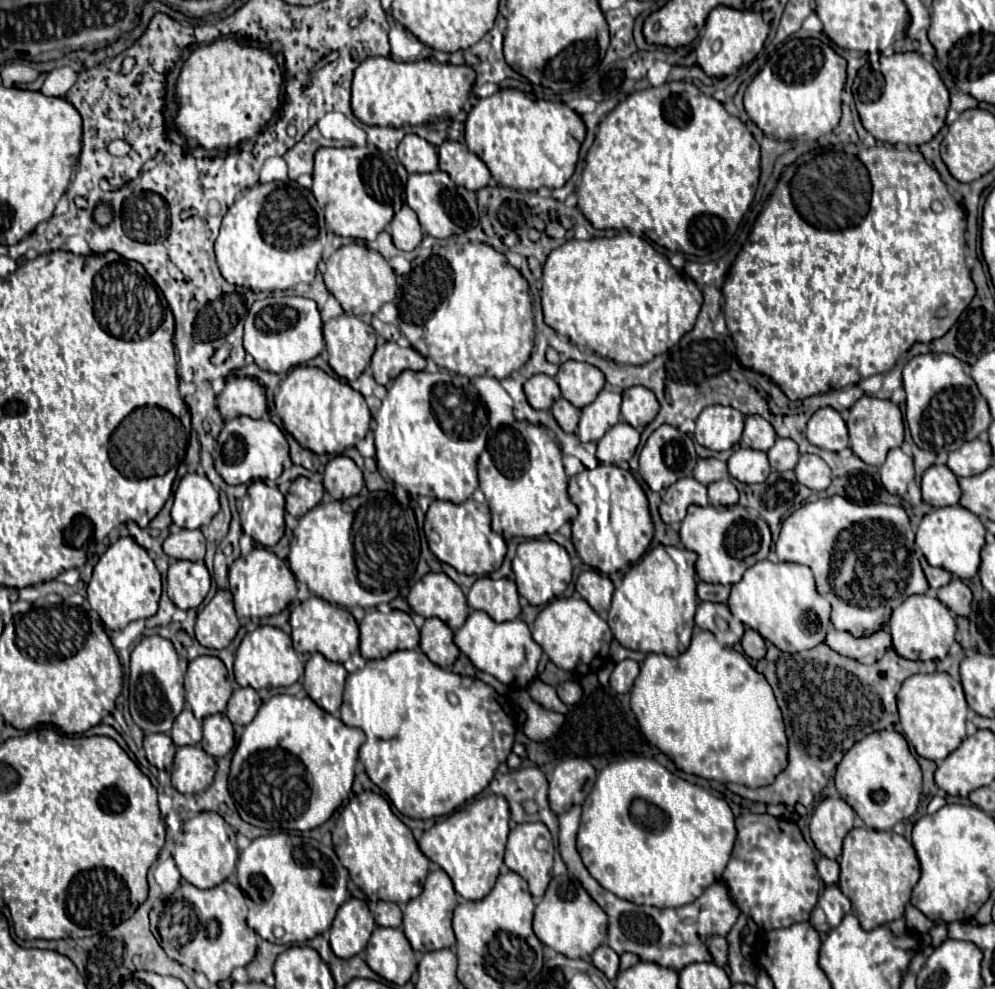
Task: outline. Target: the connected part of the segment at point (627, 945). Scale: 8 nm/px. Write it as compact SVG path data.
M574 805L570 811L566 811L564 815L558 817L560 821L560 833L558 833L558 851L560 857L566 865L566 869L584 885L584 889L590 893L590 897L604 909L604 913L608 915L610 923L608 923L608 947L612 947L618 955L622 953L634 953L640 957L640 961L650 961L650 963L658 963L670 969L684 969L690 963L698 963L698 961L712 961L712 955L704 943L706 937L712 935L720 935L726 937L728 931L732 929L732 925L736 923L740 909L730 903L730 893L726 889L726 885L722 881L716 881L714 885L710 885L698 901L694 901L692 905L686 905L684 909L656 909L656 907L640 907L636 903L624 901L620 897L616 897L614 893L606 891L584 867L584 863L580 861L580 855L576 851L576 833L578 833L578 825L580 825L580 805Z

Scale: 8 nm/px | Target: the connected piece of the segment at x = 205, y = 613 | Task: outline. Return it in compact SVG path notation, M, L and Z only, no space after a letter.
M218 591L212 601L198 613L196 639L208 649L226 649L238 633L238 619L230 591Z

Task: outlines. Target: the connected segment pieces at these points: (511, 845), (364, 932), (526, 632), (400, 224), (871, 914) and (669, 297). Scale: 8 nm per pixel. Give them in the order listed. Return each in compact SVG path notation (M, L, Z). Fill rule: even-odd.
M522 823L510 831L504 863L510 871L528 881L530 893L534 897L542 897L548 889L548 883L552 879L552 859L552 835L544 823ZM540 837L548 841L546 849L536 847L536 841Z
M348 899L336 913L330 927L330 947L336 957L350 959L364 951L376 923L368 905L360 899Z
M472 611L466 623L454 633L456 647L472 661L478 671L494 675L504 685L528 687L537 676L537 667L542 657L540 645L532 639L530 629L524 621L514 619L506 623L496 623L484 611Z
M402 205L402 209L394 215L390 223L390 235L400 251L412 251L420 245L422 229L416 213L408 205Z
M852 829L844 837L844 851L840 863L840 891L850 899L852 913L860 919L864 931L872 931L904 915L910 893L920 879L920 863L912 843L894 831Z
M620 233L610 239L570 239L548 255L542 276L540 293L546 325L582 349L588 347L602 357L628 365L644 365L676 345L684 333L692 331L702 307L702 293L696 283L672 269L666 255L658 253L646 239L630 233Z

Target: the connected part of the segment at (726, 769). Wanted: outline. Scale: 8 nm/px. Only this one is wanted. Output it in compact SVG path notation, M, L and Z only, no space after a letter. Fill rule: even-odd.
M696 631L690 647L678 657L650 653L634 681L630 705L646 739L668 753L676 767L686 773L746 787L764 787L788 763L788 741L772 687L742 653L722 647L708 631Z

